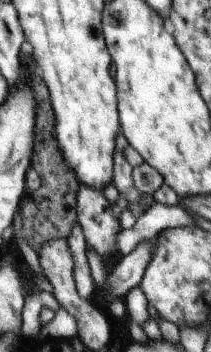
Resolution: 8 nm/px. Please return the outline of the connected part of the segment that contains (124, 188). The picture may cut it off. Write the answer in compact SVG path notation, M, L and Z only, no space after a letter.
M120 133L117 137L117 150L115 151L113 183L118 193L126 198L128 206L141 202L143 193L140 193L133 180L133 167L124 159L123 148L128 145L125 137Z

